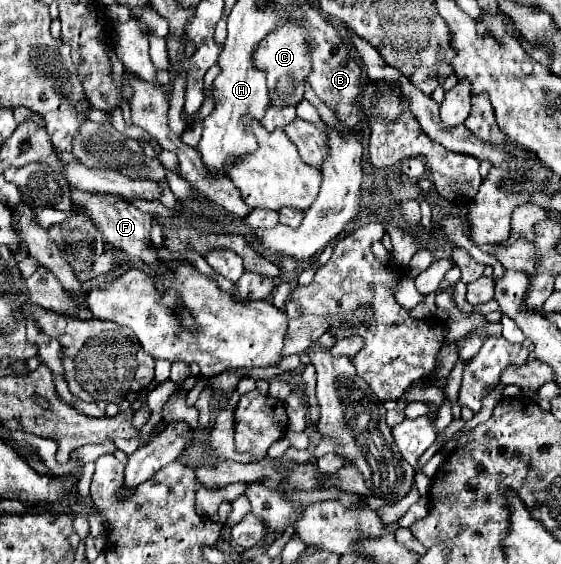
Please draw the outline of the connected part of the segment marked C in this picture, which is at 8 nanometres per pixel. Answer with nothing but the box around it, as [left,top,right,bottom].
[255,21,311,105]

